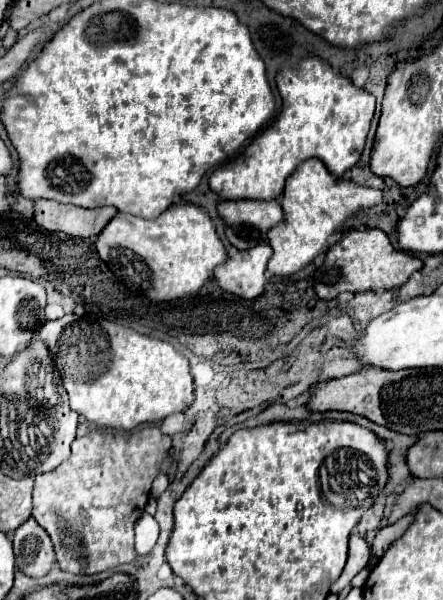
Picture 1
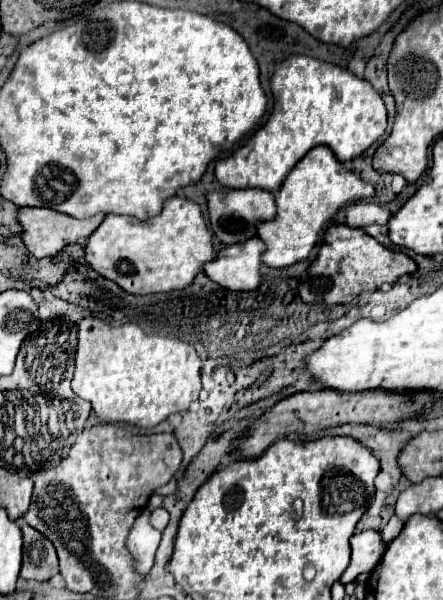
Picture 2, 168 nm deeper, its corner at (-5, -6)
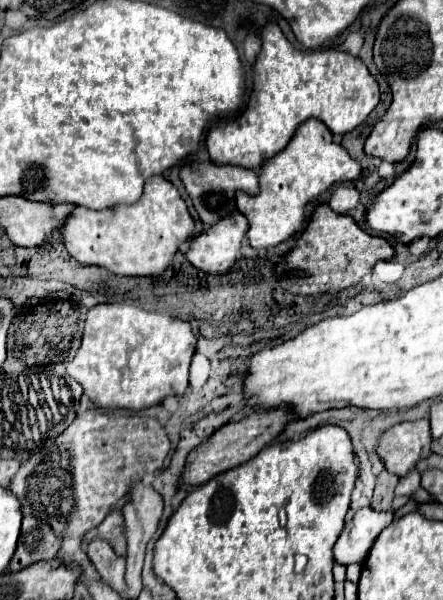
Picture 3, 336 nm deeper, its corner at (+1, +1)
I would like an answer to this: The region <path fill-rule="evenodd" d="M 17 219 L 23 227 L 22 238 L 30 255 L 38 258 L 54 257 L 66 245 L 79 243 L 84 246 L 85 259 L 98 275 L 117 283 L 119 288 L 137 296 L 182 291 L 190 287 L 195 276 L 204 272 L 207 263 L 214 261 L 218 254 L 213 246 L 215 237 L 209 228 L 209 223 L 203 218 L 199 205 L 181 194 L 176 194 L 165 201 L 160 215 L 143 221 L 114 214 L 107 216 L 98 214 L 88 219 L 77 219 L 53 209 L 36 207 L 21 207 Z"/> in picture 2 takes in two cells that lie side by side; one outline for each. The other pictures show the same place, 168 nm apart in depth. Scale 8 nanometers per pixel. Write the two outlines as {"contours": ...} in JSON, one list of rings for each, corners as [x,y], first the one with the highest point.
{"contours":[[[[181,194],[167,199],[161,214],[153,219],[139,221],[130,216],[108,214],[84,244],[85,259],[98,275],[117,283],[119,288],[133,295],[182,291],[191,286],[198,273],[204,272],[207,263],[217,258],[218,251],[213,246],[215,237],[205,220],[199,205]]],[[[21,207],[17,219],[23,227],[22,238],[29,254],[34,257],[45,258],[58,255],[69,244],[79,243],[84,246],[89,236],[97,230],[98,225],[101,225],[105,219],[105,214],[93,215],[88,219],[77,219],[53,209]]]]}

